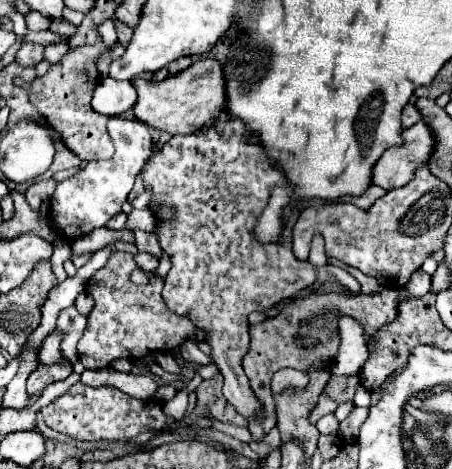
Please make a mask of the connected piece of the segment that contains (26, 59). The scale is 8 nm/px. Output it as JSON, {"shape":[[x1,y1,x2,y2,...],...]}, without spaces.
{"shape":[[24,44,16,54,16,64,20,66,36,66,42,60,44,48,38,44]]}

